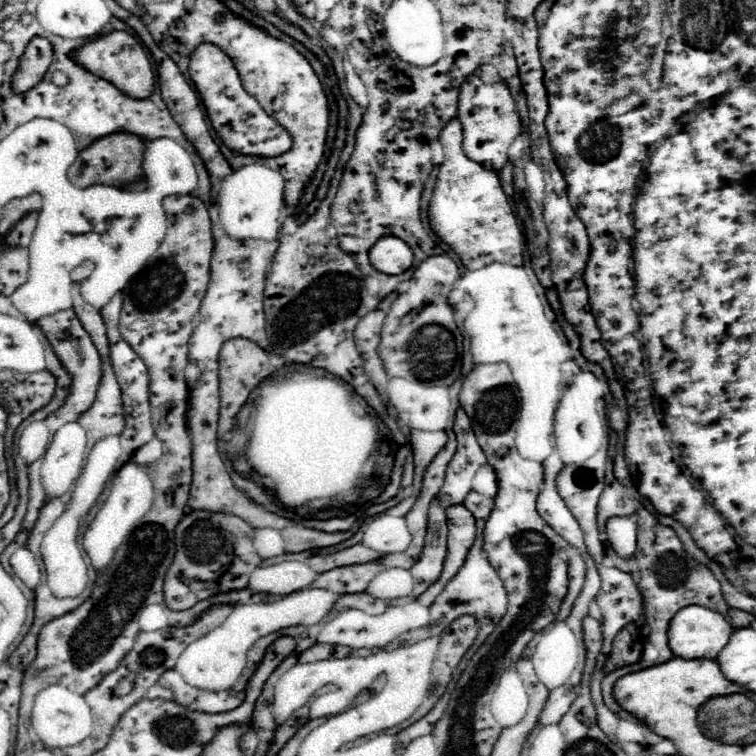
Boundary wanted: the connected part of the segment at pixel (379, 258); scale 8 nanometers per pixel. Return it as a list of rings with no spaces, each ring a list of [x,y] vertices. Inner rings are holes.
[[[381,236],[377,244],[373,244],[369,252],[371,264],[385,274],[401,274],[411,268],[413,252],[411,248],[397,236]]]

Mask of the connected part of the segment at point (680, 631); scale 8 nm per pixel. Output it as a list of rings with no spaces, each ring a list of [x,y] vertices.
[[[689,606],[689,608],[681,608],[681,612],[677,612],[677,616],[673,616],[673,620],[669,622],[669,648],[677,658],[715,658],[721,648],[729,642],[729,636],[733,634],[731,624],[719,614],[713,612],[705,606]]]

